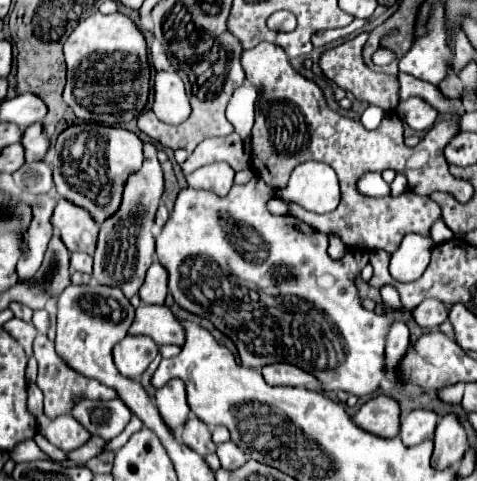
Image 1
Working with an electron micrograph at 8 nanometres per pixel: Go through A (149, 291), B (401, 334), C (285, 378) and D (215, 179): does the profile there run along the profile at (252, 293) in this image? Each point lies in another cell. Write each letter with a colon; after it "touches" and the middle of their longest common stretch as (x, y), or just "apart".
A: touches (167, 272)
B: touches (385, 341)
C: touches (297, 367)
D: touches (211, 192)

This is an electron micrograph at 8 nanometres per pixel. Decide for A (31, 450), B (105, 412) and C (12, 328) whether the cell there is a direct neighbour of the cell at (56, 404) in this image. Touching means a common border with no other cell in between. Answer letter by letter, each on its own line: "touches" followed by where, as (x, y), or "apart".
A: apart
B: touches (90, 398)
C: touches (32, 345)

